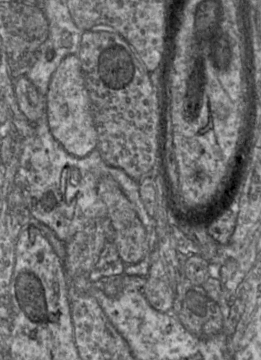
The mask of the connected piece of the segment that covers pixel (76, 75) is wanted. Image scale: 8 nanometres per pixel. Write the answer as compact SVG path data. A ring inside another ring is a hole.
M78 55L66 56L52 75L46 95L46 113L52 136L69 154L83 158L97 149L98 133Z

